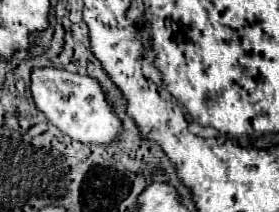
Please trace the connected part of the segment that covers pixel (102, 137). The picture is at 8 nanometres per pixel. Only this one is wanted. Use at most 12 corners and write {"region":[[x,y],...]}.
{"region":[[33,68],[49,122],[83,144],[109,144],[119,118],[97,80]]}

